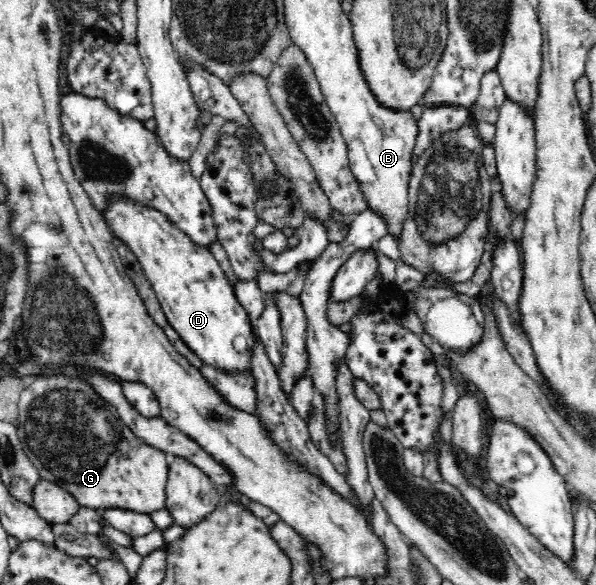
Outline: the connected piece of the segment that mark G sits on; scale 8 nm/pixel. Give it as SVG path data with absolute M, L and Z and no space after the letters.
M54 376L54 378L36 377L34 382L32 382L28 388L23 389L20 393L17 420L17 433L19 434L19 440L24 446L26 455L28 455L28 458L30 458L33 464L37 467L41 478L56 483L60 487L64 487L64 490L67 490L70 494L74 495L74 498L76 498L76 501L78 501L81 506L96 511L120 509L145 515L166 509L166 486L169 475L169 456L164 454L161 450L146 444L144 440L136 437L131 431L131 428L120 418L116 408L108 404L105 400L102 400L100 396L95 394L95 392L93 392L87 384L81 382L81 380L68 380L68 378L64 378L63 376Z

